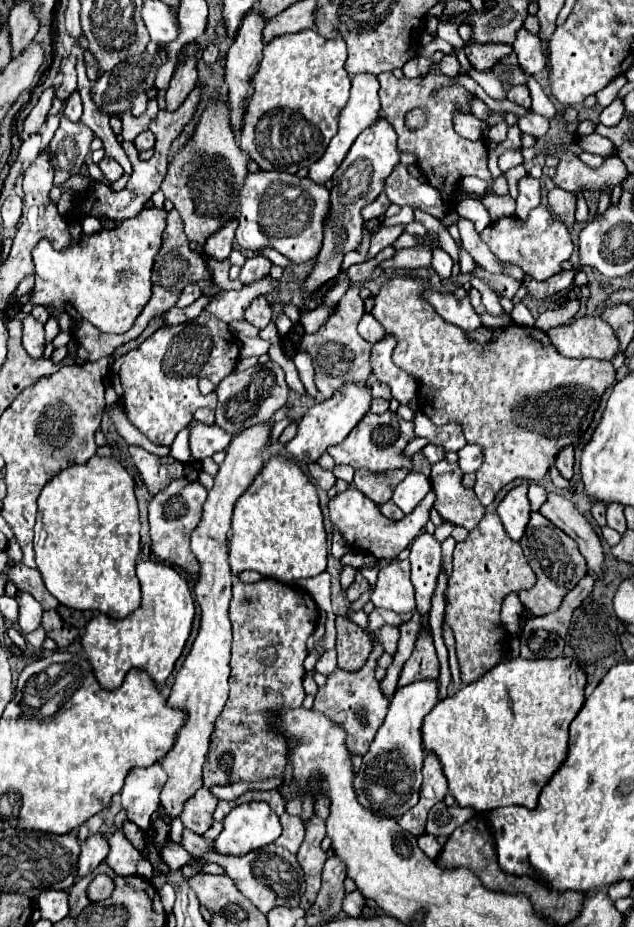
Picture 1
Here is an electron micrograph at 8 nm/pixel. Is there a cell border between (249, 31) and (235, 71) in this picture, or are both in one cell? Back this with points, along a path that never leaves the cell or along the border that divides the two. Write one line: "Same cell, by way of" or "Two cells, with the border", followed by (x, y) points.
Same cell, by way of (240, 63)

